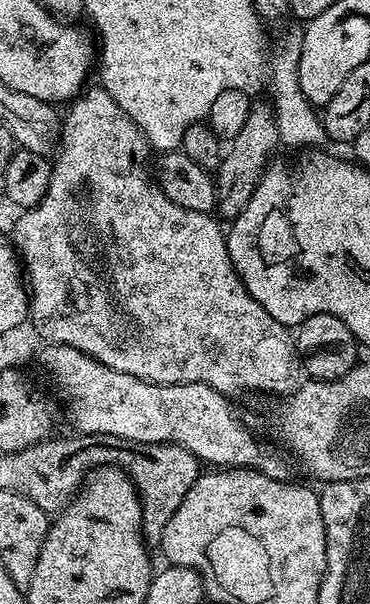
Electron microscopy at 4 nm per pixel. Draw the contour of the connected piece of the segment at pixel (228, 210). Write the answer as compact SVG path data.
M263 103L253 104L252 110L248 113L248 121L244 121L244 129L240 129L238 136L227 146L230 147L227 151L225 148L216 168L218 188L216 211L226 221L234 220L244 209L244 205L248 205L256 185L262 180L263 171L268 166L268 160L271 158L269 155L280 147L278 127L274 124L273 106Z

